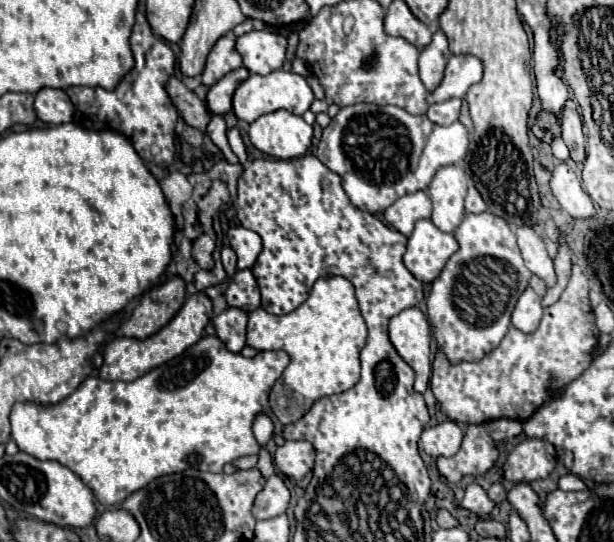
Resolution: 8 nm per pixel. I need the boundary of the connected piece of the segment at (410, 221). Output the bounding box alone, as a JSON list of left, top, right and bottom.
[383,191,431,237]

